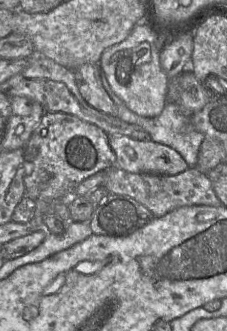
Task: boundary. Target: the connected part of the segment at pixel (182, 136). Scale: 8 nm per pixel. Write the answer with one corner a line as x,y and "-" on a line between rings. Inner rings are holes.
100,69
99,72
102,86
114,102
117,108
117,117
122,121
129,124
136,124
142,130
150,135
150,140
156,143
160,143
169,146
176,150
189,165
189,167
195,167
198,161
198,154
200,145
205,138
204,134
196,131
191,124
191,112
185,111
179,104
166,103
162,112
155,118
146,118
133,113
127,108
124,102
113,92
109,85
105,74

